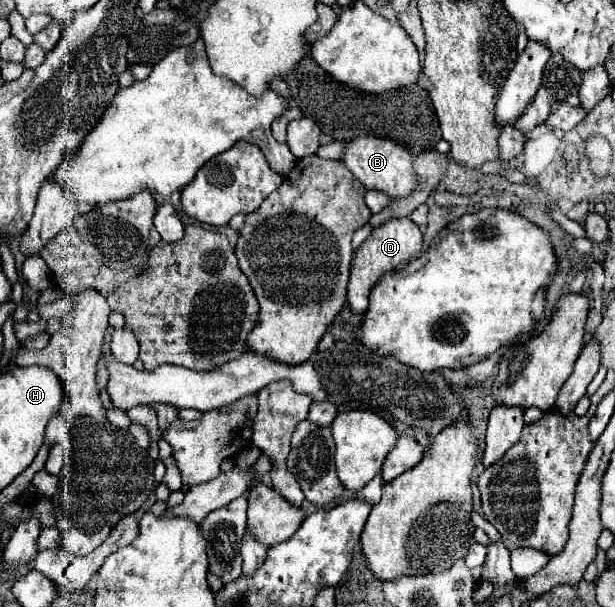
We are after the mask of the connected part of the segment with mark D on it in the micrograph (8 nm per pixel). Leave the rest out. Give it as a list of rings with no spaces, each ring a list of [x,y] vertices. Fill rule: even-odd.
[[[409,217],[391,219],[391,221],[375,227],[373,233],[361,243],[361,247],[353,255],[349,291],[347,291],[347,301],[353,309],[353,313],[361,315],[367,311],[369,291],[381,279],[383,273],[387,273],[391,269],[401,269],[405,263],[409,263],[411,257],[417,257],[421,253],[421,249],[423,249],[423,235]]]

